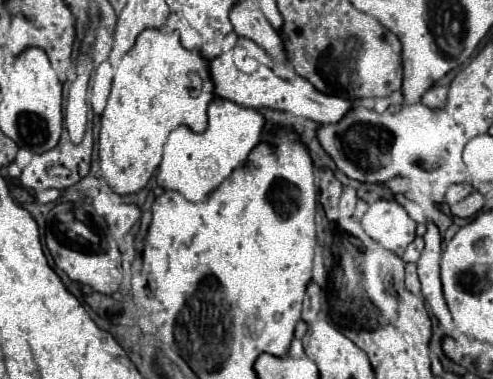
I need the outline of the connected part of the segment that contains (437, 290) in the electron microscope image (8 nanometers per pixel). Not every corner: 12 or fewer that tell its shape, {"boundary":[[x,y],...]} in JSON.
{"boundary":[[428,222],[418,260],[422,294],[444,328],[452,316],[440,286],[440,234]]}

